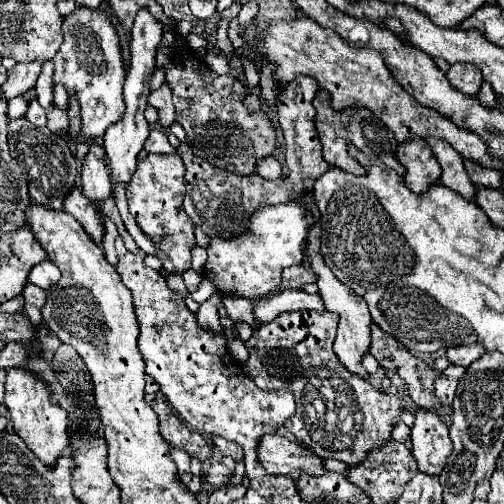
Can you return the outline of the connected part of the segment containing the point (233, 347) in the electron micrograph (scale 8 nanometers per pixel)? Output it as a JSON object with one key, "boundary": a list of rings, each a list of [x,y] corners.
{"boundary":[[[239,337],[228,341],[228,349],[230,355],[239,362],[245,363],[249,358],[248,351]]]}

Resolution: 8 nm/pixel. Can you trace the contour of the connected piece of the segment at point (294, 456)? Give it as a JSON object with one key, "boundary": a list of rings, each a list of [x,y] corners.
{"boundary":[[[278,434],[262,436],[256,454],[268,474],[290,474],[292,470],[302,470],[306,474],[324,472],[322,460],[316,454],[312,454],[306,446],[290,442]]]}

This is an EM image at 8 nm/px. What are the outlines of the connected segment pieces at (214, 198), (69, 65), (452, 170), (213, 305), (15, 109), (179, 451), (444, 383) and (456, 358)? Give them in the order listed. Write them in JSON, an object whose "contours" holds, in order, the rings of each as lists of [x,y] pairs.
{"contours":[[[[296,76],[288,84],[282,86],[282,96],[278,98],[278,122],[286,138],[286,174],[280,180],[264,180],[258,174],[238,176],[230,170],[212,166],[208,160],[202,160],[192,154],[186,142],[182,142],[176,152],[184,160],[186,166],[186,196],[184,210],[190,220],[204,230],[206,236],[236,236],[236,232],[244,232],[244,224],[248,216],[256,208],[264,208],[268,204],[286,204],[292,202],[298,194],[310,192],[312,184],[318,176],[322,176],[328,164],[322,158],[320,140],[314,128],[314,106],[312,100],[318,92],[318,82],[310,76]]],[[[78,6],[72,14],[64,18],[62,36],[64,42],[58,54],[52,58],[54,84],[64,84],[68,96],[78,98],[80,140],[92,142],[104,136],[106,128],[116,120],[120,120],[120,114],[124,114],[122,84],[126,76],[126,66],[122,58],[120,38],[110,16],[102,8],[90,8],[90,6]]],[[[428,136],[426,138],[428,146],[432,148],[440,168],[442,168],[442,176],[440,176],[440,182],[444,186],[448,186],[450,190],[462,194],[464,198],[472,200],[474,194],[476,194],[476,188],[474,184],[468,180],[468,174],[466,174],[466,168],[462,164],[462,156],[450,146],[446,144],[446,140],[438,140],[438,138],[432,138]]],[[[214,294],[212,298],[208,298],[200,310],[196,312],[196,320],[198,320],[198,326],[204,328],[204,330],[210,330],[210,332],[218,332],[218,334],[224,334],[224,328],[220,324],[220,316],[218,316],[218,304],[222,302],[222,296],[220,294]]],[[[20,96],[20,100],[10,100],[10,102],[8,102],[8,116],[10,116],[10,118],[24,116],[26,104],[28,104],[28,96]]],[[[170,448],[170,456],[172,456],[172,460],[176,462],[180,474],[191,474],[190,454],[188,454],[184,448]]],[[[438,376],[436,382],[434,382],[434,386],[436,386],[436,396],[438,396],[440,404],[442,404],[442,406],[452,406],[452,398],[454,398],[454,394],[456,394],[458,382]]],[[[470,344],[470,346],[456,346],[456,348],[448,348],[446,350],[446,358],[450,360],[450,364],[454,366],[470,366],[476,358],[480,358],[484,354],[484,348],[480,348],[478,344]]]]}

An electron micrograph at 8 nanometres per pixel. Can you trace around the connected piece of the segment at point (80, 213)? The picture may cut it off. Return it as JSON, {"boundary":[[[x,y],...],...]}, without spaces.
{"boundary":[[[78,188],[70,190],[66,200],[64,200],[64,212],[70,212],[80,224],[82,228],[90,234],[90,238],[96,244],[102,244],[102,236],[104,236],[104,224],[98,218],[98,212],[92,208],[90,200],[82,196],[82,192]]]}

